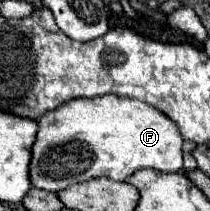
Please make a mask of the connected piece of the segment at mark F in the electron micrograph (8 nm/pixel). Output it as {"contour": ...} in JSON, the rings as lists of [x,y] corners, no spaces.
{"contour":[[[119,95],[83,97],[37,119],[39,131],[31,147],[29,179],[43,191],[61,191],[95,177],[125,181],[133,171],[151,167],[157,171],[181,171],[183,137],[179,127],[155,107]]]}

